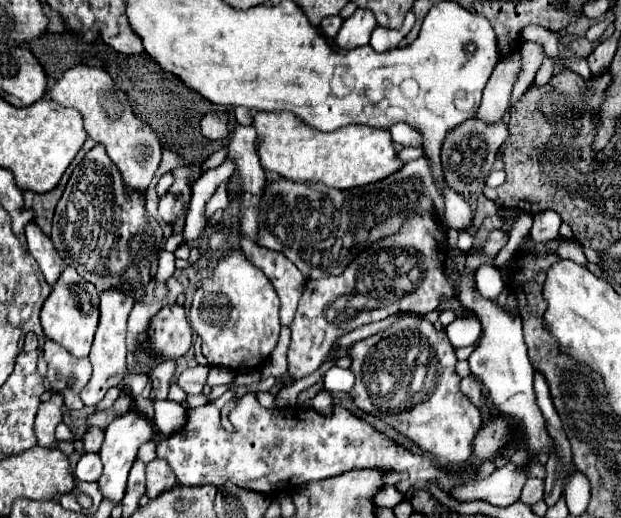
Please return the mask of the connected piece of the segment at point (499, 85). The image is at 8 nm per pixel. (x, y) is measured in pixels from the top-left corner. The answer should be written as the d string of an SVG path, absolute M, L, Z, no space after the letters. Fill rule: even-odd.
M514 53L514 57L502 59L494 67L490 81L484 87L482 103L480 103L474 119L484 121L486 125L494 125L494 123L502 121L504 113L508 111L510 89L514 85L514 77L518 75L518 61L520 61L520 53Z

